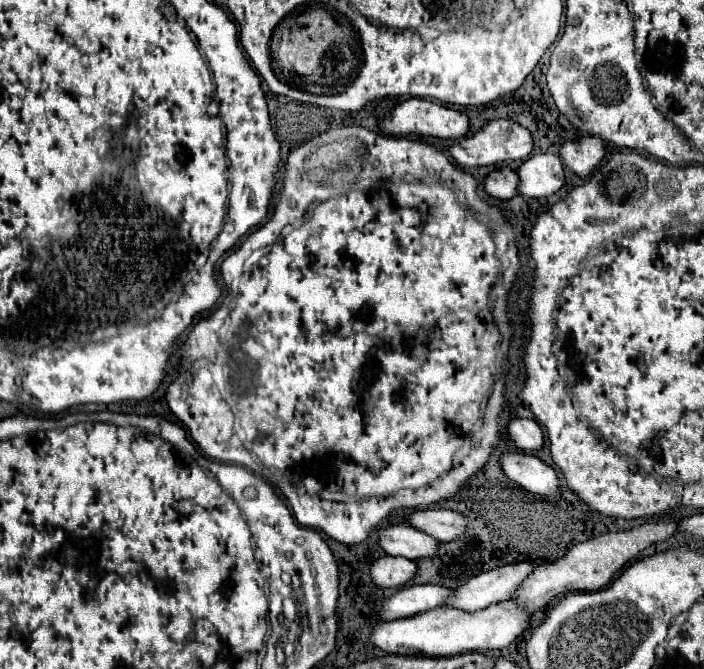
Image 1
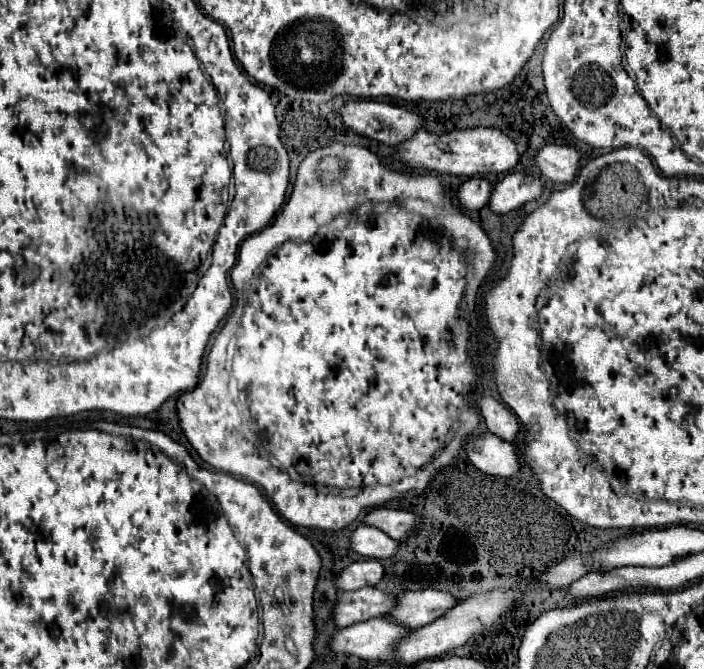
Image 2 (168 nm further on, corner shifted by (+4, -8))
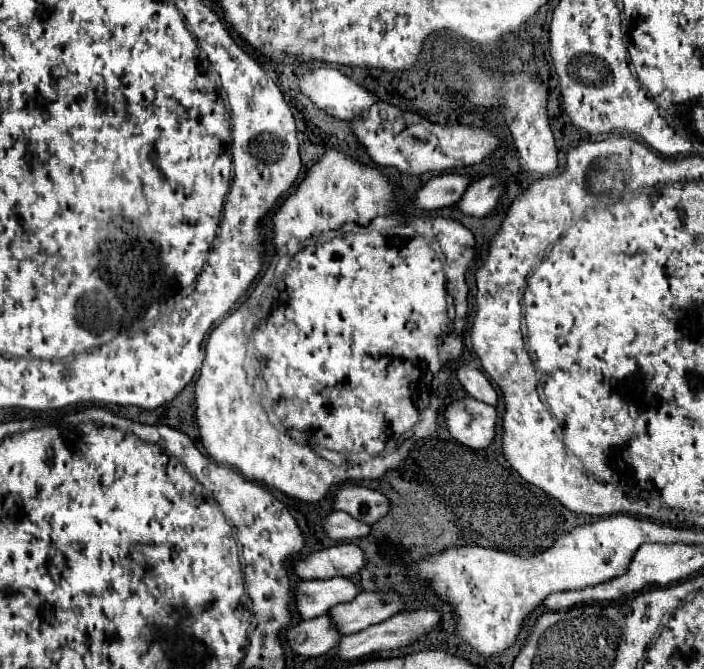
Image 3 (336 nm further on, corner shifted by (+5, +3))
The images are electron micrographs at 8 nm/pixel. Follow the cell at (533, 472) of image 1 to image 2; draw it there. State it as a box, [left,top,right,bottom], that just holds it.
[465,434,521,478]

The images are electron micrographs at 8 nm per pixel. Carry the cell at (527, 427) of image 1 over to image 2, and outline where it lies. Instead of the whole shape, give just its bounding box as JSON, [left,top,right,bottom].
[479,396,519,442]

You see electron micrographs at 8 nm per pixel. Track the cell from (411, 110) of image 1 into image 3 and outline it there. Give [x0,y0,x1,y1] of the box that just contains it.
[300,69,378,119]

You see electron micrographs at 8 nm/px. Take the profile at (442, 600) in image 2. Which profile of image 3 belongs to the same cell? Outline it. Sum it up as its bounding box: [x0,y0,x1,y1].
[328,593,402,635]

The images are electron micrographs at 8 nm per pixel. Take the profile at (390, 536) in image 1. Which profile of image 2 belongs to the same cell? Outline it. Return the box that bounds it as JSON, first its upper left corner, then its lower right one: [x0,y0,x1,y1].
[351,524,399,560]

